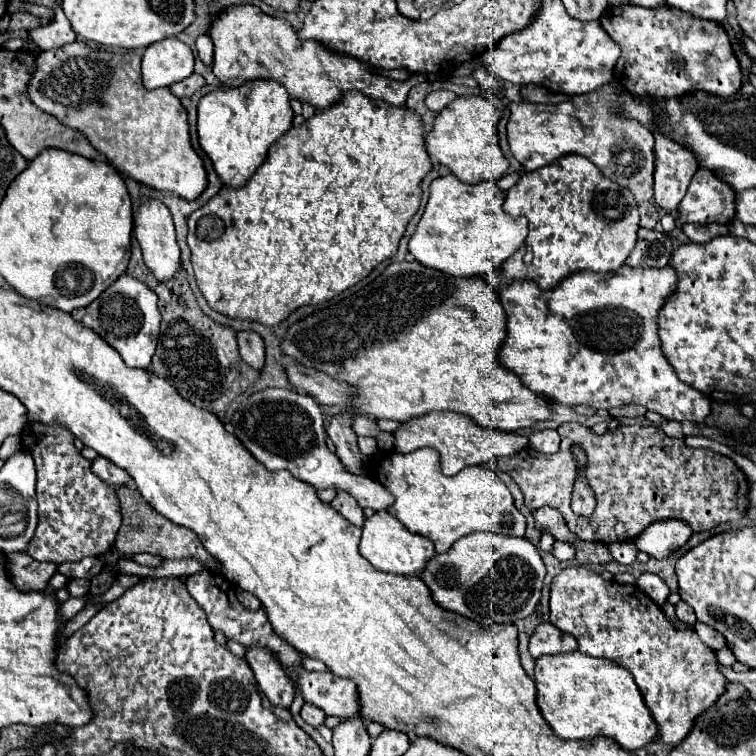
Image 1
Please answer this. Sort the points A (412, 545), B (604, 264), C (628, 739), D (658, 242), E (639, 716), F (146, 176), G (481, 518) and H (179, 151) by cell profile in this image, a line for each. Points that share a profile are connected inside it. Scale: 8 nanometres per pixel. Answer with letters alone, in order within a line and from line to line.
A
B
C E
D
F H
G

